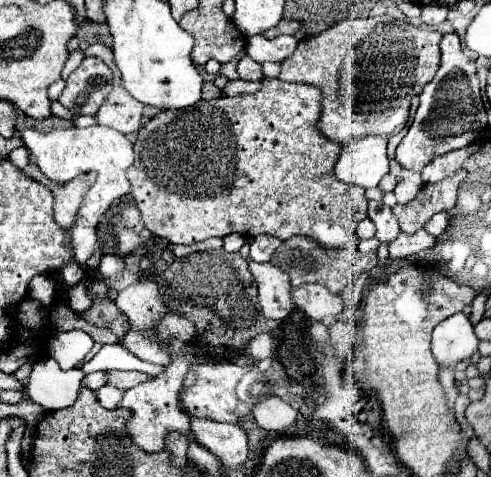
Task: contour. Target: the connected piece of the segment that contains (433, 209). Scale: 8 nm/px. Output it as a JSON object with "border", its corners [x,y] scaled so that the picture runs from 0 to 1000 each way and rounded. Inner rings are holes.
{"border":[[[937,350],[921,371],[864,388],[851,405],[851,417],[843,417],[839,426],[807,430],[798,442],[815,463],[815,480],[823,488],[847,488],[851,480],[859,480],[859,468],[868,468],[884,447],[916,442],[929,430],[929,400],[945,375],[949,354]]]}

